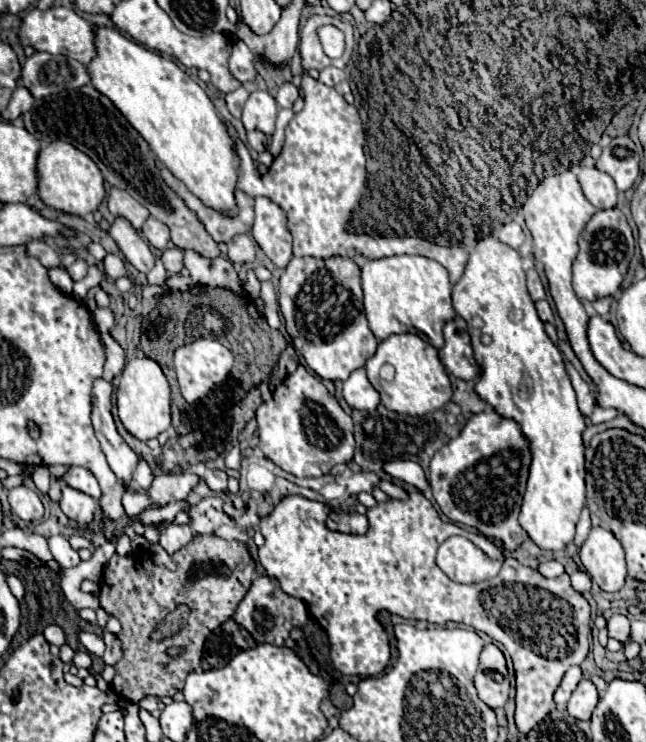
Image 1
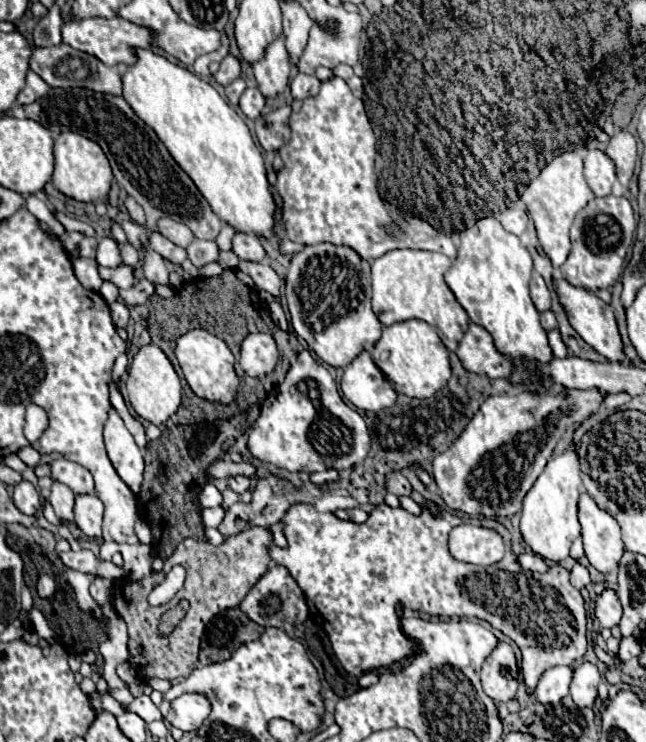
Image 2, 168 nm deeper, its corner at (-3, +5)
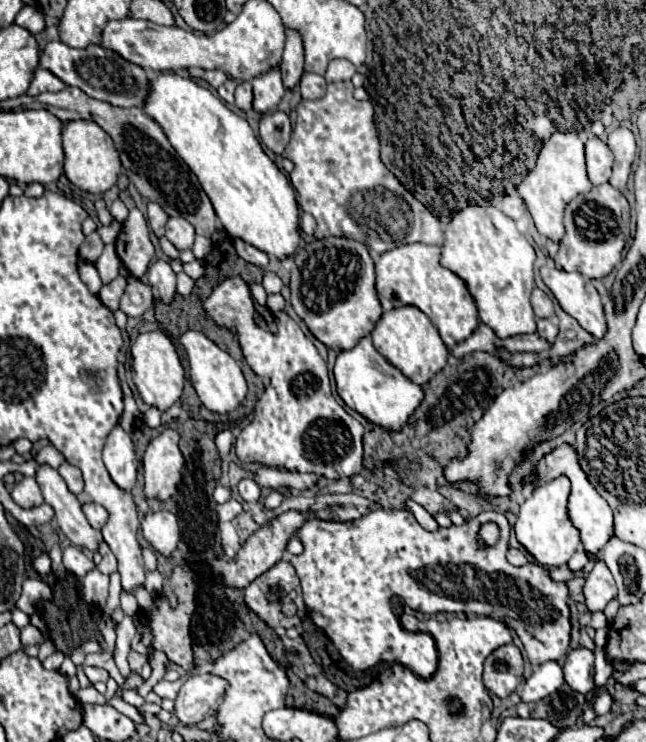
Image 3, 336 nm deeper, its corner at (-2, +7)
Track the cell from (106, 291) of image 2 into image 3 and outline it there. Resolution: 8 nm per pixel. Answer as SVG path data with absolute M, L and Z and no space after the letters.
M106 245L104 247L104 253L98 257L98 261L94 263L98 273L100 273L100 279L104 283L110 283L112 279L118 277L118 269L120 269L120 259L114 251L114 245Z

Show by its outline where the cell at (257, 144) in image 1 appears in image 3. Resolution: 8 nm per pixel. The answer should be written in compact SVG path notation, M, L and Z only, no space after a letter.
M272 111L272 113L262 115L260 139L270 151L280 155L290 141L290 119L288 119L288 115L282 111Z

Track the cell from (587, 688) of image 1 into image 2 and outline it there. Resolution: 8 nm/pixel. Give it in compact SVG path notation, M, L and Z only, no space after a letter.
M583 663L573 671L571 681L571 697L577 703L577 707L593 707L597 699L597 685L601 681L601 675L595 665Z

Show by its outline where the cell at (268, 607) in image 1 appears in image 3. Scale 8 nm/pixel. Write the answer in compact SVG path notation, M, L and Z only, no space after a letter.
M278 561L274 567L270 567L266 573L262 573L260 577L256 577L246 589L244 589L244 601L246 605L268 625L268 627L296 627L302 623L306 609L304 609L304 601L302 601L302 589L300 589L300 581L298 575L292 567L292 563L288 561Z

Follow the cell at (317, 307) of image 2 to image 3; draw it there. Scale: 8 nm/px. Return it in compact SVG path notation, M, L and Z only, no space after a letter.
M326 237L320 241L310 241L300 253L294 255L296 267L292 269L292 281L290 281L290 291L292 291L292 307L294 311L302 317L302 321L308 325L312 335L320 339L326 347L334 351L342 349L352 349L364 335L368 335L376 321L382 315L382 305L378 301L376 293L376 273L374 273L374 261L360 241L354 239L344 239L344 237Z

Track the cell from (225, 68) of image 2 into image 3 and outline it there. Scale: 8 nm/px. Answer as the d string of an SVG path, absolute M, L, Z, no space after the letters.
M218 69L204 73L204 81L206 81L208 85L212 85L214 89L218 89L226 79L228 79L228 75L226 75L224 71L218 71Z

